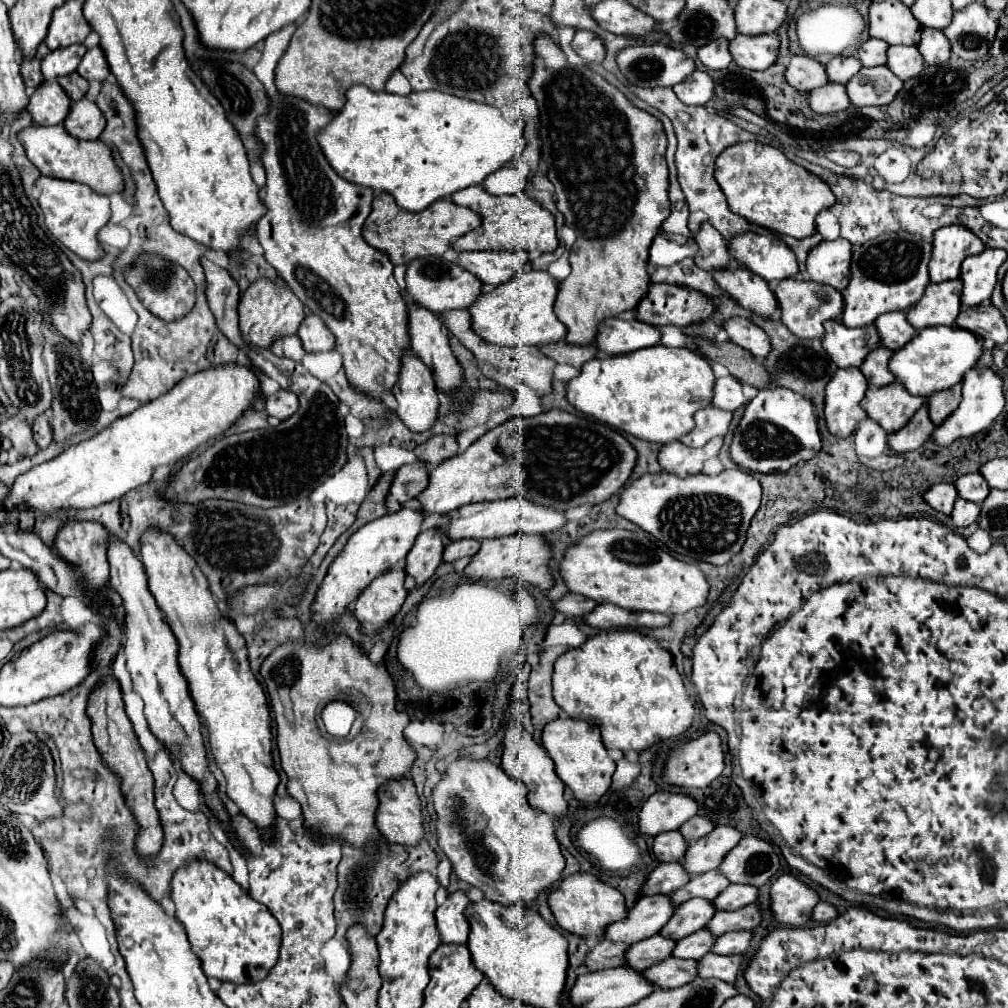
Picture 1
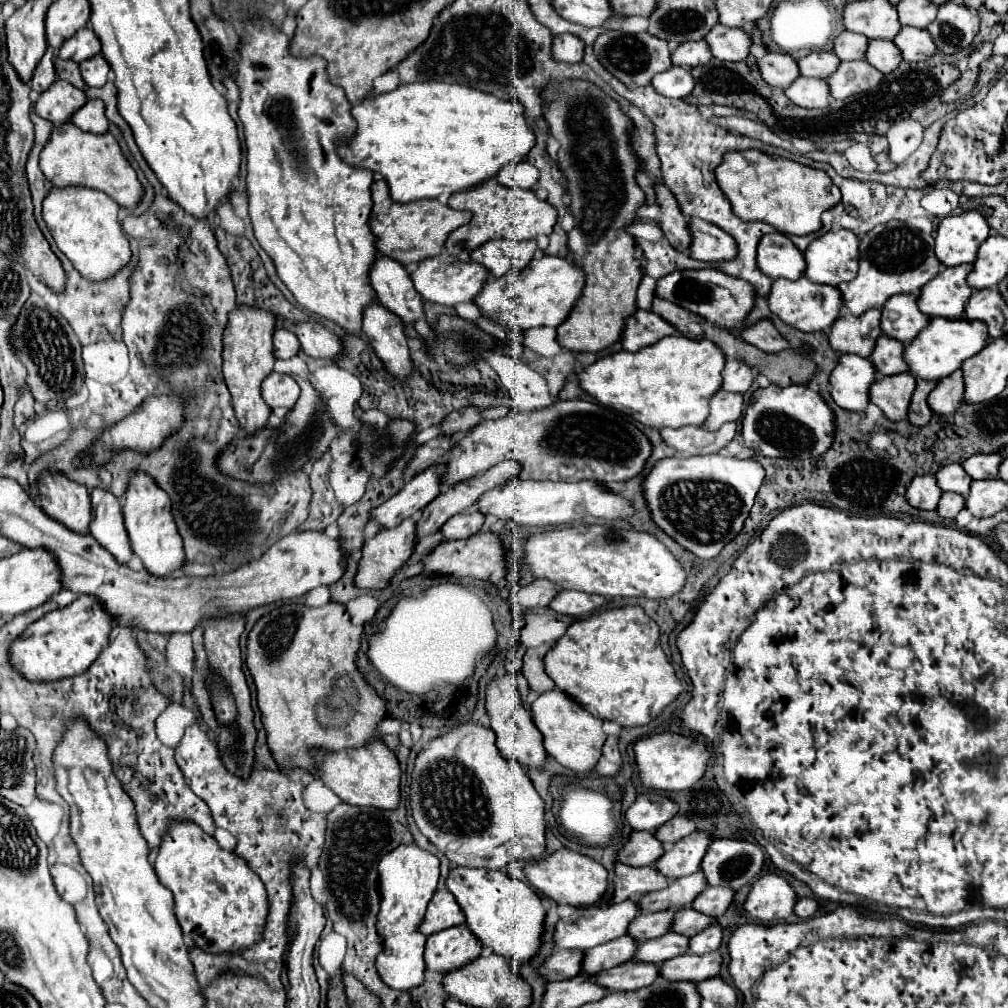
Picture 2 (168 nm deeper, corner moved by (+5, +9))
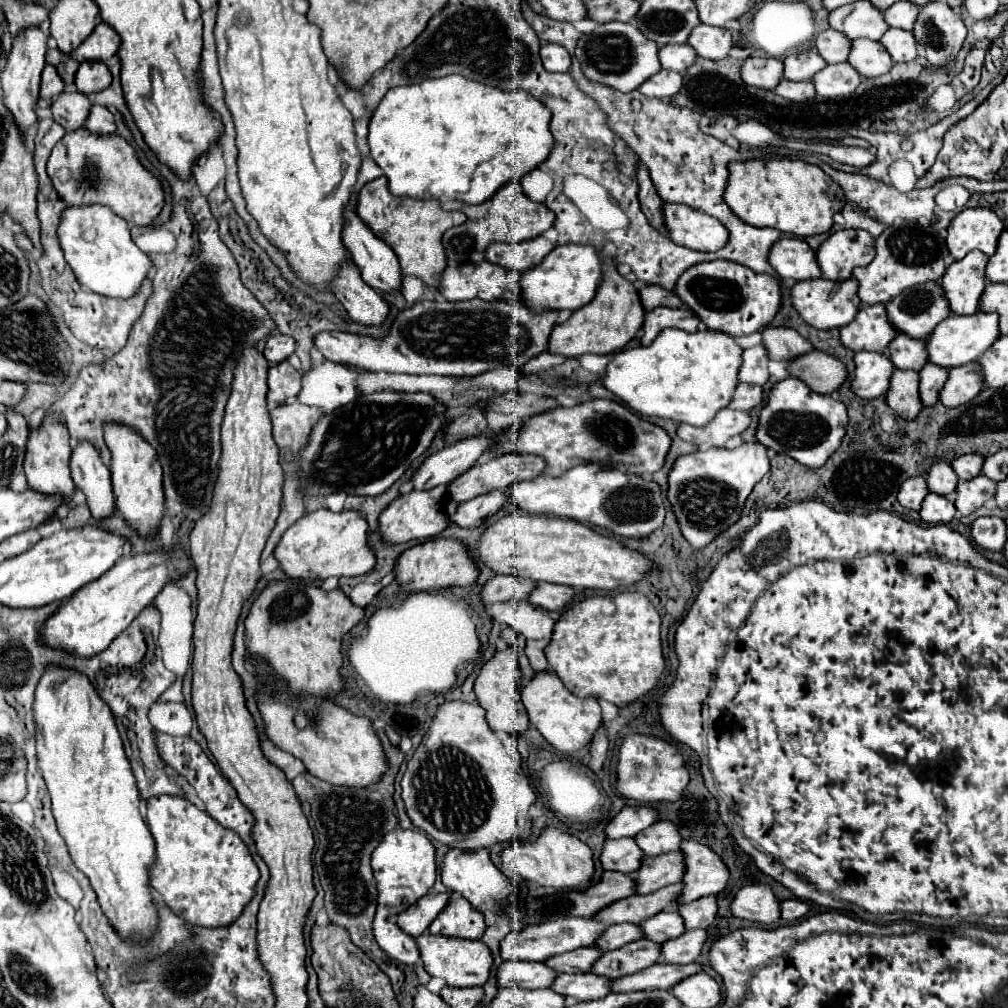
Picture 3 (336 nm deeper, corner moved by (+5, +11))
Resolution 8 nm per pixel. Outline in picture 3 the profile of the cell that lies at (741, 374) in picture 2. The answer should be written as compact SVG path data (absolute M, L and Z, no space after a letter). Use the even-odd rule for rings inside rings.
M763 344L747 348L743 352L743 364L739 368L739 382L745 384L759 384L763 386L769 380L769 372L767 372L767 352L763 348Z

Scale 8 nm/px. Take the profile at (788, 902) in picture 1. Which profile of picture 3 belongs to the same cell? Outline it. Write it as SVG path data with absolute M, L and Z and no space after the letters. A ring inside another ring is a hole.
M747 884L731 902L731 912L759 924L775 924L781 918L781 902L769 884Z

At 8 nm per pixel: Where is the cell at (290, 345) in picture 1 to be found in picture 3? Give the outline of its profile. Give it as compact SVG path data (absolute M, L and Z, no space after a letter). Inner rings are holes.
M273 334L267 338L267 344L265 344L265 358L271 362L271 364L279 364L283 360L289 358L289 354L295 352L295 340L285 336L285 334Z

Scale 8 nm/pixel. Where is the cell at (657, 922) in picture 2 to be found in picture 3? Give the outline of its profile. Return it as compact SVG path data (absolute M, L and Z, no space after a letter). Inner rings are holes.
M623 922L623 924L613 924L605 930L605 936L601 936L601 940L597 942L597 946L605 952L605 950L617 950L621 948L623 944L629 944L629 942L635 942L635 940L641 940L645 934L641 930L639 924L629 924L629 922Z

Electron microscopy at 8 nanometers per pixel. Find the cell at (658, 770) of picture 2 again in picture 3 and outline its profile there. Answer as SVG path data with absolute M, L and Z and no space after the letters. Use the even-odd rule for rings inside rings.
M625 736L619 750L617 766L617 790L625 798L635 798L639 802L675 802L683 796L689 784L689 770L685 766L683 754L669 742L655 736Z

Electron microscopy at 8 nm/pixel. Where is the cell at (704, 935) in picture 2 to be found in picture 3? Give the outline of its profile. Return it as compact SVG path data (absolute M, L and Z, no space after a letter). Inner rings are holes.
M699 928L683 932L679 938L667 940L663 944L661 958L669 964L691 964L699 958L705 940L707 940L707 930Z

